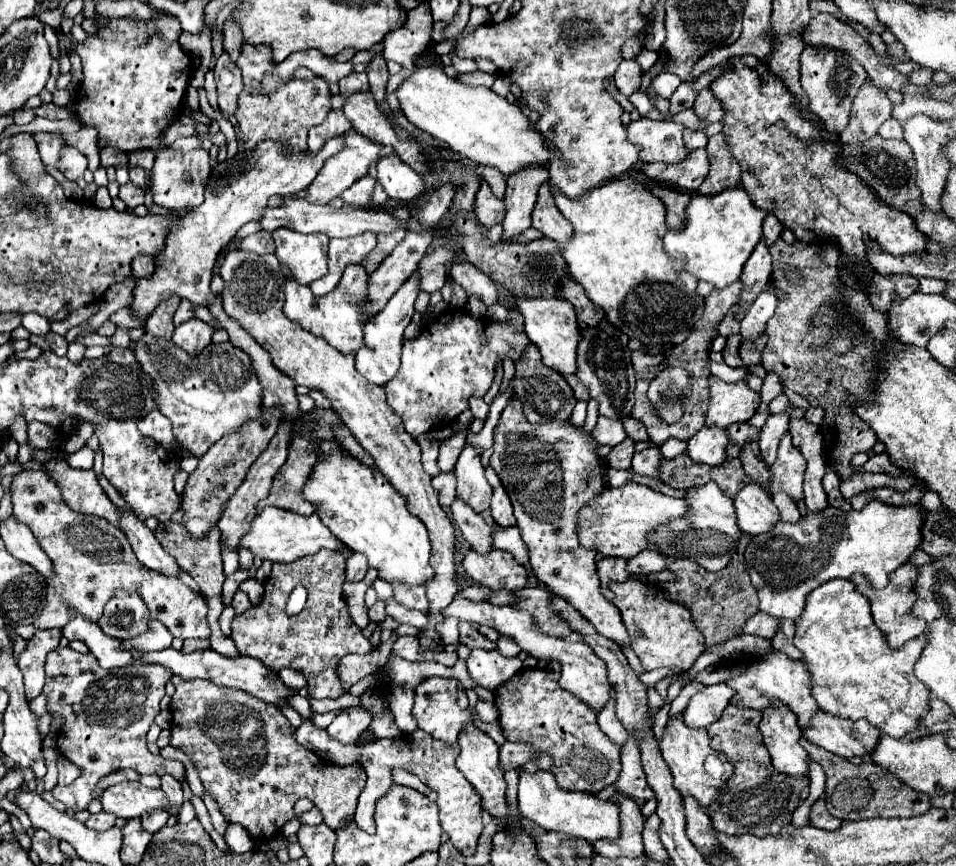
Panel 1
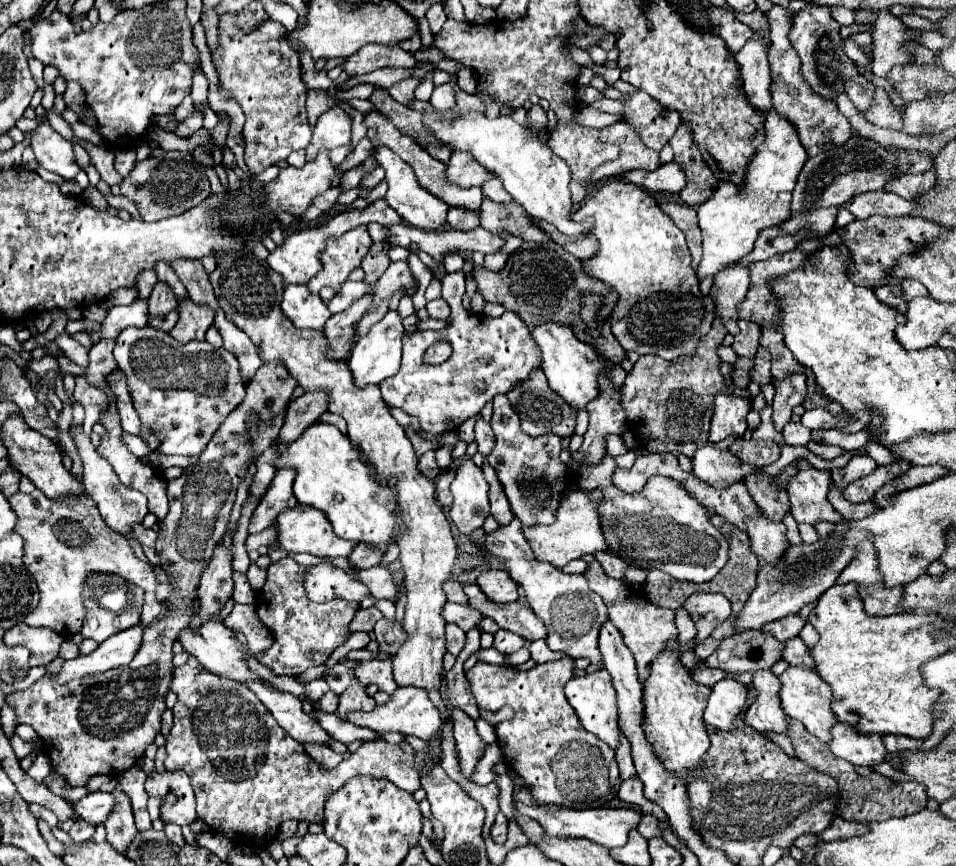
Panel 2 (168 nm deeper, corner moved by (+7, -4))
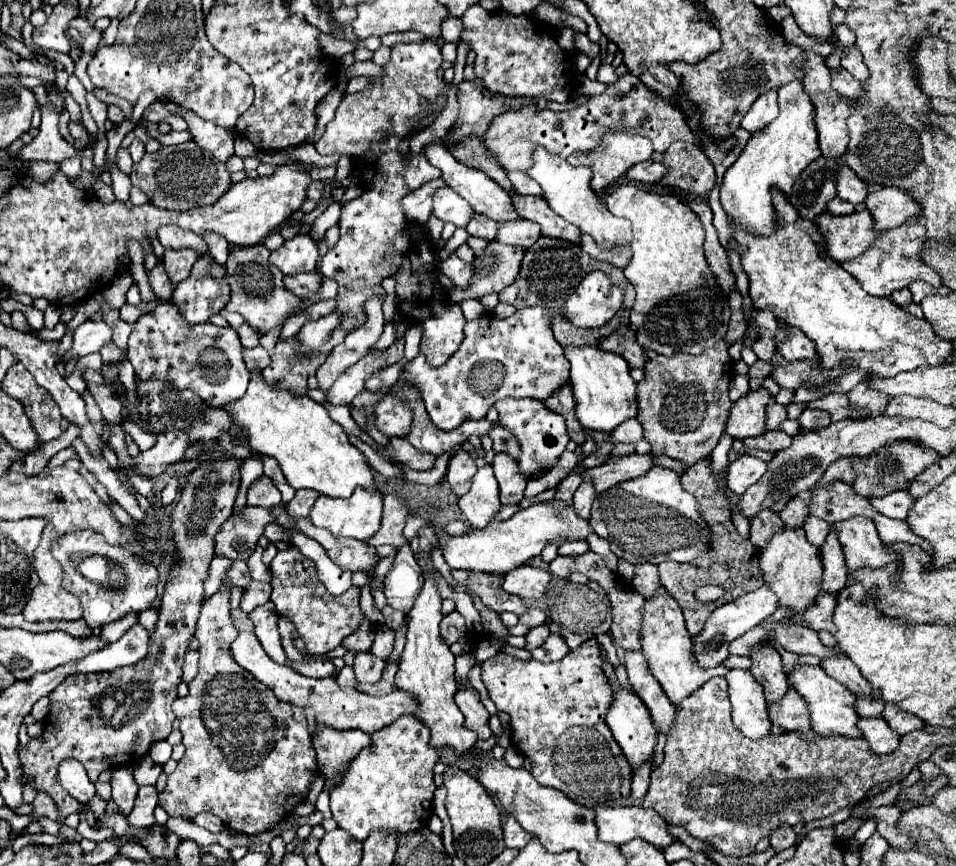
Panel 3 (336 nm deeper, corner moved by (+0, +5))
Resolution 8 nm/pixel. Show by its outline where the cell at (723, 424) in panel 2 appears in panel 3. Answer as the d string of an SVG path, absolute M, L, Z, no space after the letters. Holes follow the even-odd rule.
M765 388L749 392L745 398L737 400L731 408L725 432L733 438L755 438L767 432L767 404L771 394Z

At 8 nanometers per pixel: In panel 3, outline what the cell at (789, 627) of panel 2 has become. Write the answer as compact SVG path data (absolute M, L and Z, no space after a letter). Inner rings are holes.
M823 594L817 598L817 604L805 612L805 622L813 630L825 630L829 634L835 634L835 624L833 624L833 614L835 610L835 596Z

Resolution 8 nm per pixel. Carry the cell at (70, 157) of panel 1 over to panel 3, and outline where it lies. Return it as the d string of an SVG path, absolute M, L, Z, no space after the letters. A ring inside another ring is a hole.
M37 86L33 88L33 94L37 96L37 100L43 104L41 106L41 132L37 138L33 138L33 142L25 144L23 148L19 148L17 152L7 152L9 158L13 160L23 160L23 162L31 162L31 160L47 160L47 162L63 162L75 154L79 156L87 156L93 158L93 150L85 148L85 150L75 150L67 140L63 140L59 136L59 114L53 108L53 104L47 100L45 94L45 86Z

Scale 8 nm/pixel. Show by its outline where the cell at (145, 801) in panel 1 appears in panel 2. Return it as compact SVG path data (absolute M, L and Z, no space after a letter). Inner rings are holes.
M90 793L86 797L82 797L78 803L74 803L74 811L86 819L92 825L100 825L108 819L108 815L114 811L116 807L116 799L112 793Z

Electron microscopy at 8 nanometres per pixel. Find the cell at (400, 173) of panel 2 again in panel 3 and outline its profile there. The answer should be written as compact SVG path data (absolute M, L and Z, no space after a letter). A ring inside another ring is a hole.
M439 188L433 196L433 214L443 222L451 222L455 226L465 228L475 210L471 210L469 202L463 200L455 190Z

